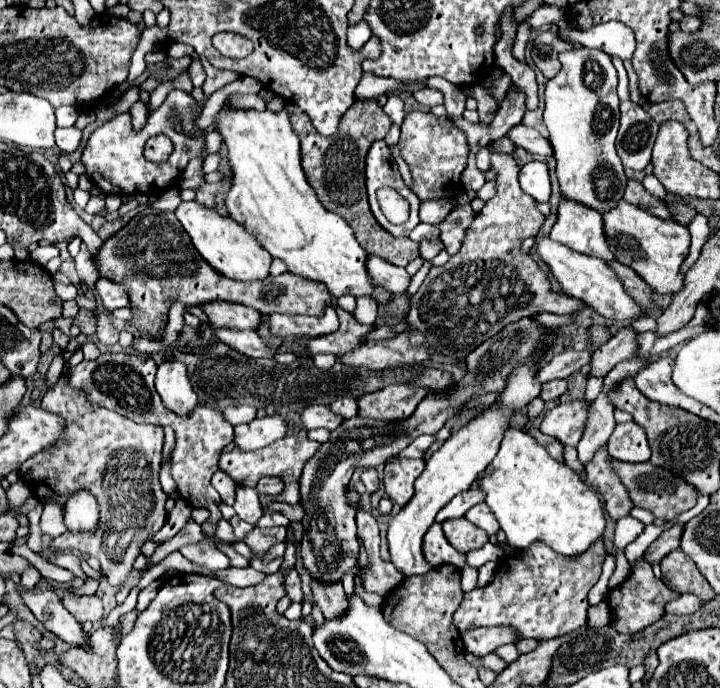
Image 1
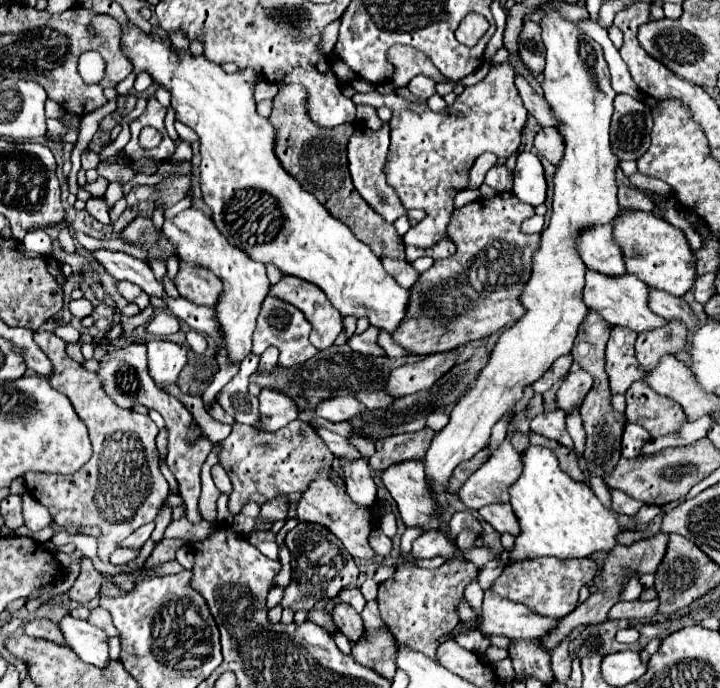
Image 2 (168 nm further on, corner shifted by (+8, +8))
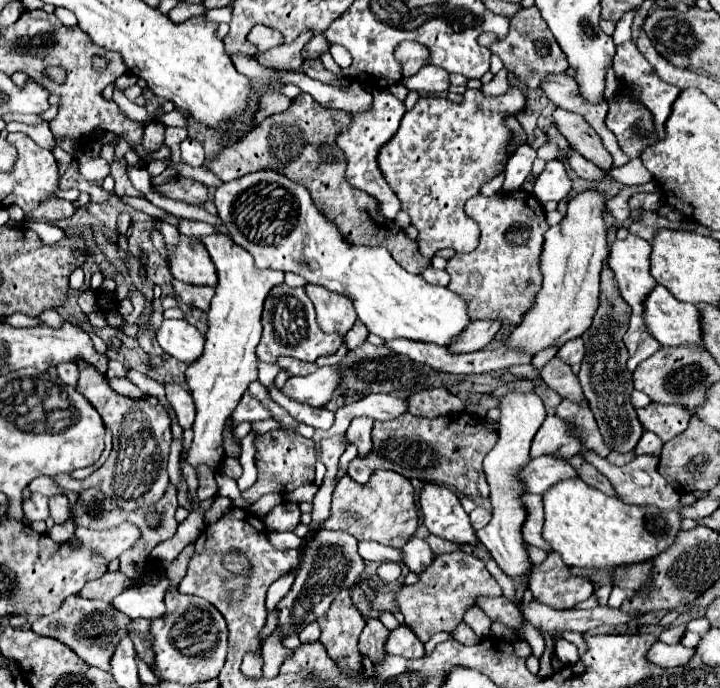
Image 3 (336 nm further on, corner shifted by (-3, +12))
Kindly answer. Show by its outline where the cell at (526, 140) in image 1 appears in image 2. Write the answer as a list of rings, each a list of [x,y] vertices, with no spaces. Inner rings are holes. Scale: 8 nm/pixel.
[[[542,128],[536,138],[534,138],[534,146],[538,150],[540,156],[544,156],[550,164],[558,166],[562,156],[564,156],[564,138],[560,136],[560,132],[556,128]]]

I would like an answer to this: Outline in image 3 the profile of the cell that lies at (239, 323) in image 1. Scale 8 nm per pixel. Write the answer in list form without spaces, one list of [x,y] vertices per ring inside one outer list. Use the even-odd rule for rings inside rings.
[[[181,236],[179,244],[175,248],[169,248],[169,268],[171,274],[187,284],[199,284],[199,286],[211,286],[215,288],[217,276],[215,276],[215,264],[211,264],[209,252],[197,238]]]

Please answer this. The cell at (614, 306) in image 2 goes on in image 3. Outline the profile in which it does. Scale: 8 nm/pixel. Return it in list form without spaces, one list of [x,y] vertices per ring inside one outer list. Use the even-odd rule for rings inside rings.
[[[661,284],[647,294],[647,300],[643,302],[643,320],[651,336],[661,344],[701,344],[699,312],[695,304],[679,302]]]

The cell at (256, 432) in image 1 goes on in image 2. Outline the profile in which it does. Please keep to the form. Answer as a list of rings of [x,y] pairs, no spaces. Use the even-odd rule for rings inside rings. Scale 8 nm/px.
[[[264,388],[260,392],[258,400],[260,400],[260,414],[264,416],[264,428],[260,428],[260,430],[264,430],[264,432],[280,430],[284,424],[298,418],[296,402],[280,390]]]

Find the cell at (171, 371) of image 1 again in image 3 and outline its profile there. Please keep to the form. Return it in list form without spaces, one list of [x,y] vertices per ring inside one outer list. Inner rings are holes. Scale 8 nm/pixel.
[[[163,320],[157,332],[159,346],[181,362],[193,362],[203,354],[205,338],[185,320]]]

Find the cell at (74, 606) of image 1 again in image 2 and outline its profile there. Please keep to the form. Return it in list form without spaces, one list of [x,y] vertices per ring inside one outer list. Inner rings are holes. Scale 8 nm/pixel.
[[[94,608],[94,612],[90,614],[88,622],[94,624],[94,626],[98,626],[98,628],[102,628],[108,636],[118,636],[118,630],[116,630],[116,626],[114,626],[114,622],[112,622],[110,612],[104,610],[104,608]]]

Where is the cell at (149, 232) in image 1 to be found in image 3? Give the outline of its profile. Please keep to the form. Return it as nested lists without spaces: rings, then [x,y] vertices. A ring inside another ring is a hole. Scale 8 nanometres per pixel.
[[[305,284],[305,290],[315,304],[319,328],[327,334],[345,336],[357,320],[355,308],[351,308],[351,300],[345,296],[335,296],[335,292],[327,292],[327,288],[313,284]]]

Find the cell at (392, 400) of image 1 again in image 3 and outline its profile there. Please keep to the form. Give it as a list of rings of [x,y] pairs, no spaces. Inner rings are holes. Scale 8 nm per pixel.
[[[477,320],[477,322],[471,322],[463,330],[463,336],[459,336],[459,340],[453,340],[447,346],[447,350],[453,352],[453,354],[477,352],[477,350],[485,348],[495,338],[499,328],[501,328],[499,320]]]

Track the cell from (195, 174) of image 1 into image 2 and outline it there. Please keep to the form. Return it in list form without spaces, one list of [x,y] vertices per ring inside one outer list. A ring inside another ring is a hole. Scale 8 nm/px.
[[[176,120],[176,132],[178,132],[178,138],[180,140],[184,140],[184,142],[194,142],[194,140],[199,140],[198,136],[196,136],[196,132],[192,130],[192,128],[188,128],[186,124],[182,124],[182,122],[178,122]]]

